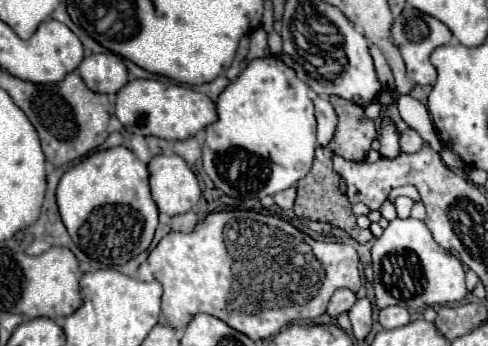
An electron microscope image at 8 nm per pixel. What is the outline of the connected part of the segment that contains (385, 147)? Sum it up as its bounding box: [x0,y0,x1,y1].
[380,118,400,158]

